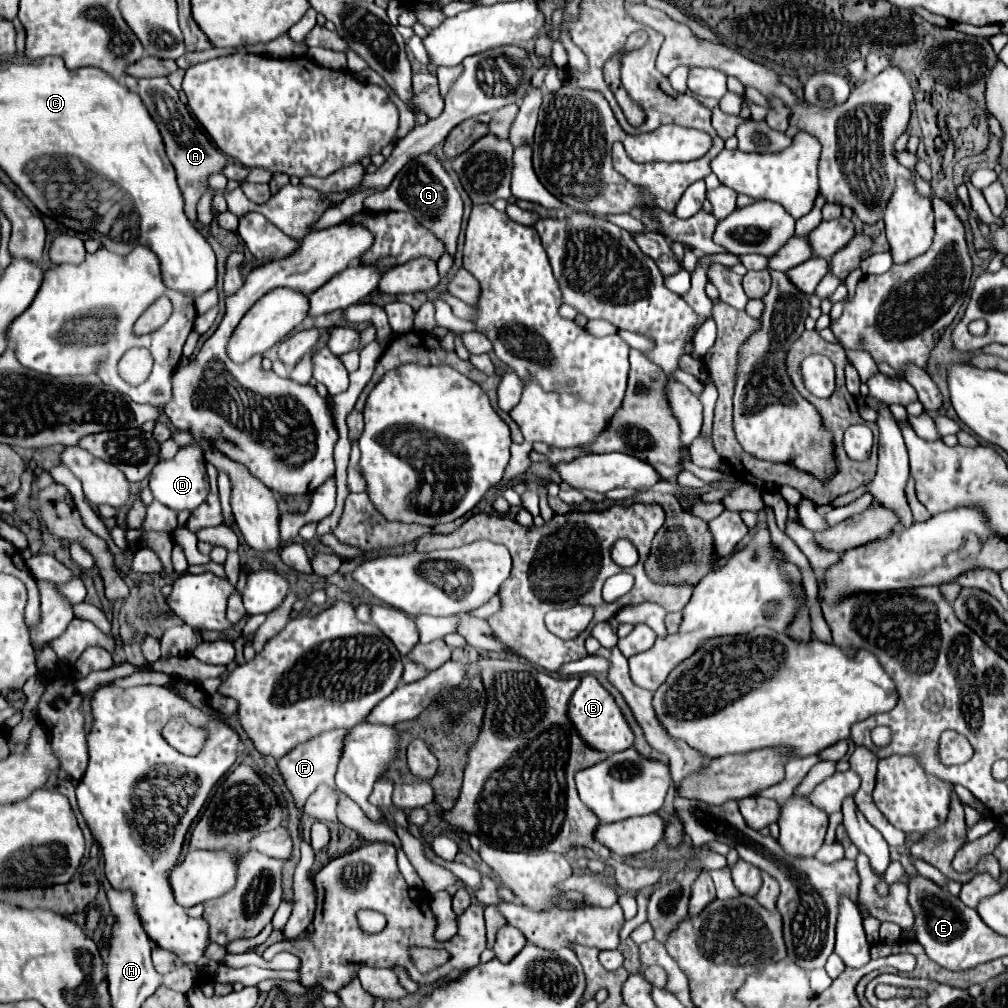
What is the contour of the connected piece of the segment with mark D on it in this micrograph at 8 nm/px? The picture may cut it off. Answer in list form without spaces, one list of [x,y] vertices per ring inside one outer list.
[[[182,447],[172,459],[160,461],[150,475],[150,491],[156,501],[174,511],[194,511],[196,507],[200,507],[200,503],[204,503],[204,499],[208,497],[208,475],[200,447]]]

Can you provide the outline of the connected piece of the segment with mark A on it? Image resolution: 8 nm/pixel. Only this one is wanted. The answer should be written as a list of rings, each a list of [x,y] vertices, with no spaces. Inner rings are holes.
[[[144,77],[138,79],[138,95],[142,97],[144,105],[148,107],[152,119],[156,121],[164,145],[166,145],[166,155],[170,163],[176,169],[178,175],[178,185],[186,201],[186,215],[192,223],[196,223],[196,205],[200,197],[208,191],[208,177],[212,173],[222,173],[224,167],[228,165],[228,157],[218,151],[218,147],[208,139],[208,135],[202,131],[202,127],[196,123],[188,107],[178,99],[176,89],[168,83],[166,77]]]

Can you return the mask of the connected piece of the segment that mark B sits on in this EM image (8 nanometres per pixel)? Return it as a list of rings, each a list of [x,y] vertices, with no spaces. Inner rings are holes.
[[[584,675],[580,681],[580,687],[574,691],[572,699],[570,699],[570,707],[568,707],[568,715],[574,723],[574,727],[578,729],[580,737],[594,749],[598,751],[606,751],[606,753],[614,753],[614,751],[624,751],[628,747],[632,747],[634,743],[634,733],[628,725],[628,721],[624,719],[618,703],[614,701],[614,697],[600,685],[600,681],[594,675]]]

